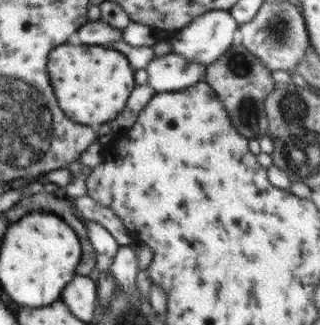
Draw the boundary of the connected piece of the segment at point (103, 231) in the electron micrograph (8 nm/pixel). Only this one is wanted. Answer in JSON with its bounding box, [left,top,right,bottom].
[83,218,119,272]

